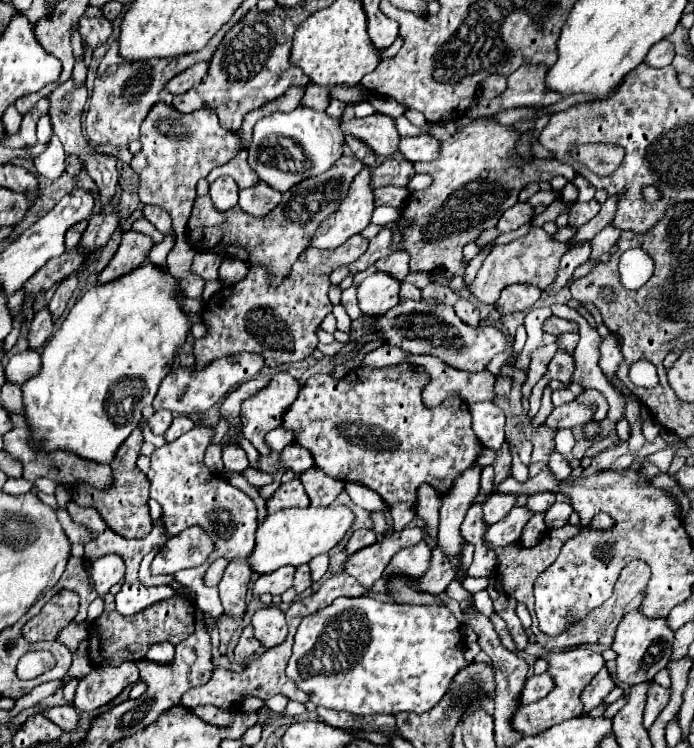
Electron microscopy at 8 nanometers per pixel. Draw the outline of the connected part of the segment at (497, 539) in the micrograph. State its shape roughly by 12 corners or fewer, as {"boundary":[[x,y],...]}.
{"boundary":[[526,506],[512,508],[504,520],[492,524],[482,538],[496,550],[520,538],[532,518]]}

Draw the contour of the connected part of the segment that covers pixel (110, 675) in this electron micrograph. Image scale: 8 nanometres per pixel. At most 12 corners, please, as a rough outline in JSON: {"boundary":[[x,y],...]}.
{"boundary":[[134,662],[94,668],[76,688],[74,706],[94,712],[138,682]]}

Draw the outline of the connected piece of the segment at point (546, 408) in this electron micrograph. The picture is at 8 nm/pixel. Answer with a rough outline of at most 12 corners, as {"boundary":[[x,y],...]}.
{"boundary":[[546,386],[541,399],[541,406],[532,423],[544,424],[554,409],[551,400],[552,390]]}

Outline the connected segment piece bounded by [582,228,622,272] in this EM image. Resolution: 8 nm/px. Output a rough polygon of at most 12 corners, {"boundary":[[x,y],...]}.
{"boundary":[[604,228],[590,244],[592,256],[582,264],[588,272],[594,260],[608,252],[622,232]]}

